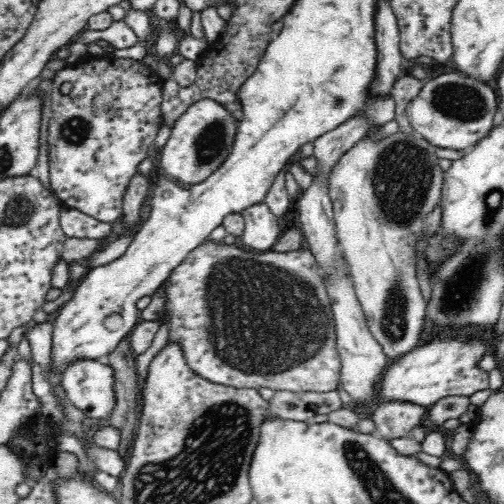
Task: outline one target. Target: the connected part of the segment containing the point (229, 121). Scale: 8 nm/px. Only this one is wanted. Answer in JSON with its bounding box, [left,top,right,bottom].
[158,98,237,185]

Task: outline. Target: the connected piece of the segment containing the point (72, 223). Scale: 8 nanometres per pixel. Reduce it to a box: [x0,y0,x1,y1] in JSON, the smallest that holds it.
[59,207,112,239]

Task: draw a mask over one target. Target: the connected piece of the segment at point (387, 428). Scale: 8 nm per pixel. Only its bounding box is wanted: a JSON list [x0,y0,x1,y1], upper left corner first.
[372,401,426,442]

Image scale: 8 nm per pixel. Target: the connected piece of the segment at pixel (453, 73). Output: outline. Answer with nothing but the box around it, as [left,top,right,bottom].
[405,69,498,150]

